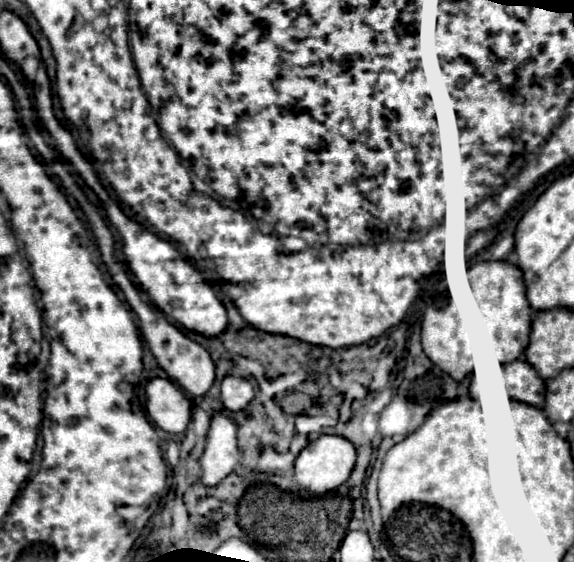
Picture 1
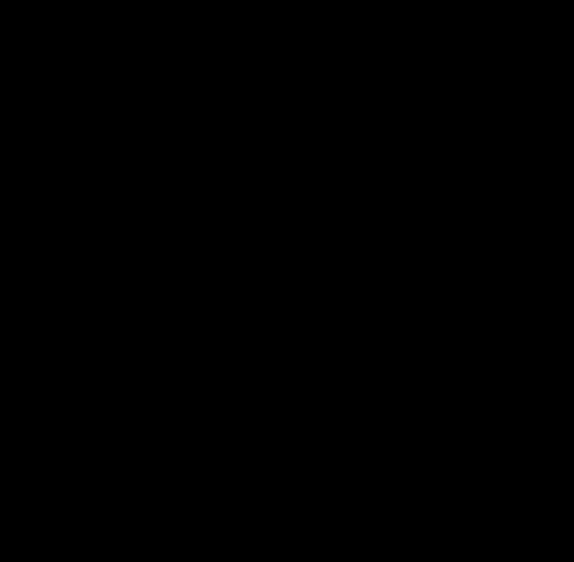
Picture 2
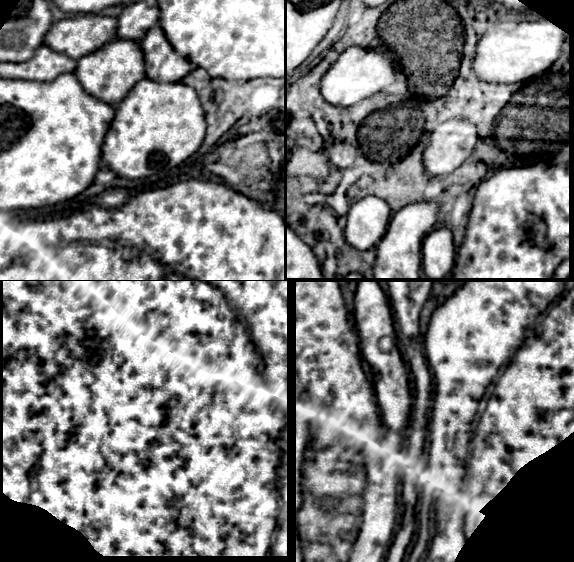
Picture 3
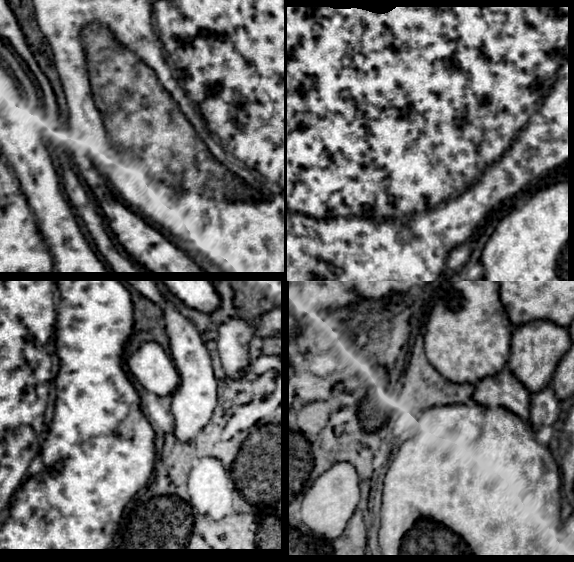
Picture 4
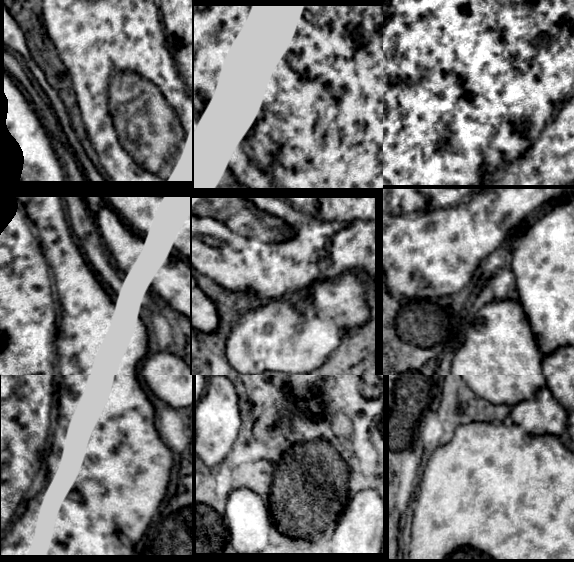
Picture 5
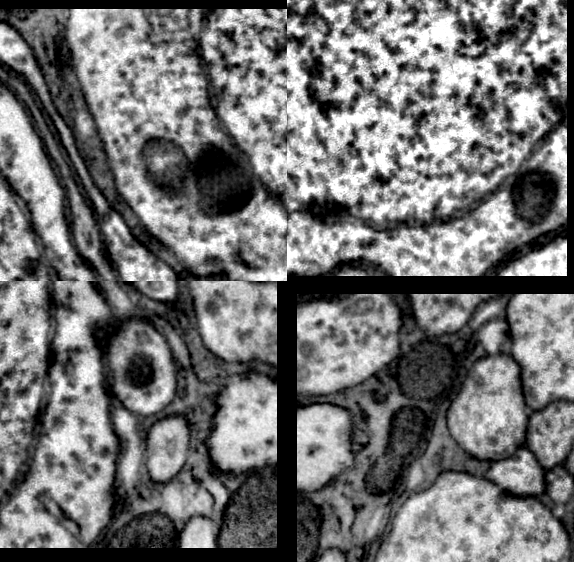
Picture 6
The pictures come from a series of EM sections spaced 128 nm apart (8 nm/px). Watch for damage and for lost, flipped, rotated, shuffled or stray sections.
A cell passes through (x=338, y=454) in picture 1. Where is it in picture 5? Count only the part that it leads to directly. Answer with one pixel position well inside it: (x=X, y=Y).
(x=357, y=548)

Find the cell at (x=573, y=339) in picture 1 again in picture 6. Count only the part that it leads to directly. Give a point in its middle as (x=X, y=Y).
(x=552, y=432)

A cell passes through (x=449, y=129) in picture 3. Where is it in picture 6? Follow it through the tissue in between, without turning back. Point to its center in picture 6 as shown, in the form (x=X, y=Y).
(x=198, y=540)

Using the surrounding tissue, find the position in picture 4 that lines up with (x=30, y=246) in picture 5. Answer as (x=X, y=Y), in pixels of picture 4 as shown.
(x=27, y=220)

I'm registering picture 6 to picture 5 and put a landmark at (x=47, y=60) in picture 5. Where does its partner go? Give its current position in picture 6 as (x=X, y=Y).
(x=61, y=89)

